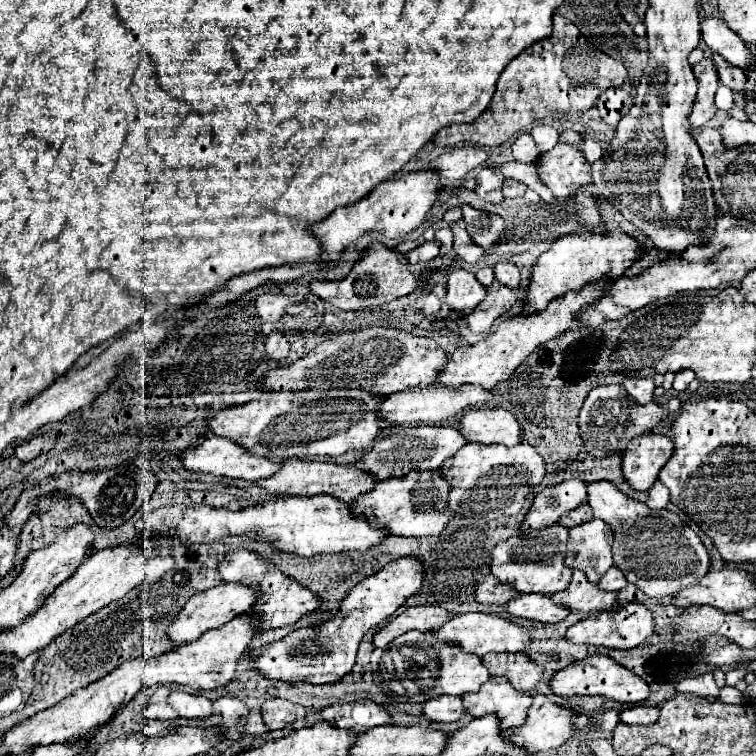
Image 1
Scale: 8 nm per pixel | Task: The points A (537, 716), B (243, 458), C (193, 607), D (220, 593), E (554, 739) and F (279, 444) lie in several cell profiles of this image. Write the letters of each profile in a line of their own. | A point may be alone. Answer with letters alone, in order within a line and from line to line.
A E
B
C D
F

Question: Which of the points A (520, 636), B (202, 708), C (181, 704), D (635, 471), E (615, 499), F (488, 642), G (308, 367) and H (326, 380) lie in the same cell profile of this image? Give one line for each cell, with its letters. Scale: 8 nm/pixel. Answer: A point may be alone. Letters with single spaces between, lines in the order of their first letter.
A F
B C
D
E
G H

